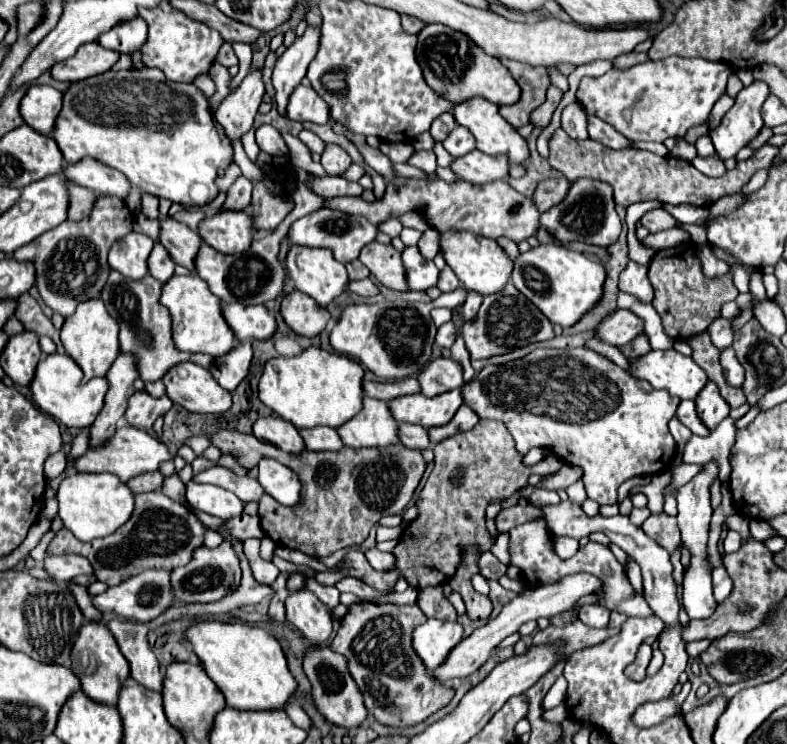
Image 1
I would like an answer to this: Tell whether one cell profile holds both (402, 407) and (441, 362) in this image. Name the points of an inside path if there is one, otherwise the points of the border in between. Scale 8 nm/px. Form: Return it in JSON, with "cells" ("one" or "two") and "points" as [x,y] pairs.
{"cells":"two","points":[[421,392],[426,397],[437,397],[438,395],[442,395],[442,393],[452,391],[452,389],[461,388]]}

